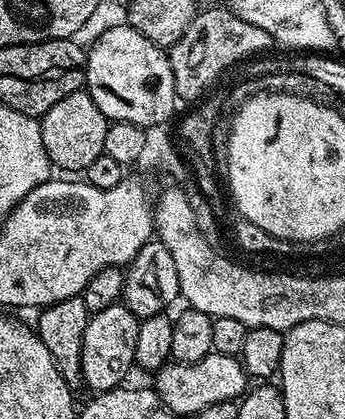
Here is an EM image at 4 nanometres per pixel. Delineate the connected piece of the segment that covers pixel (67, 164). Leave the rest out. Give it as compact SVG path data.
M78 91L67 95L67 99L59 99L59 103L55 103L55 107L48 109L39 120L43 135L43 147L49 156L50 166L57 168L58 165L59 168L69 172L66 174L77 175L87 167L91 167L91 162L94 159L99 159L99 155L104 153L104 144L111 122L103 115L103 111L99 111L99 107L95 107L95 99L91 99L91 95L87 91Z

